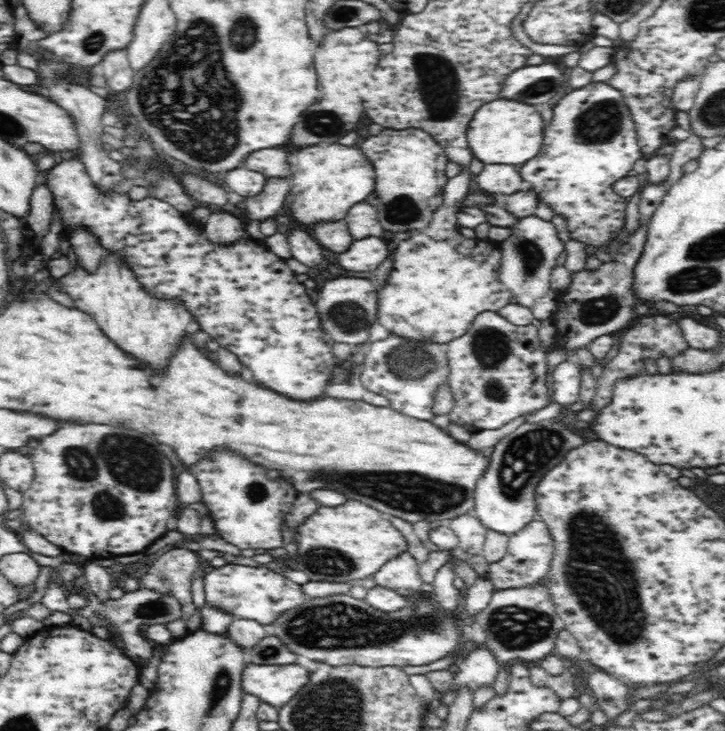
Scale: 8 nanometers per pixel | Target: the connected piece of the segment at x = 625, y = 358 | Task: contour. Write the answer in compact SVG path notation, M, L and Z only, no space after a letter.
M648 316L642 318L638 324L627 330L624 336L618 342L618 353L612 359L611 363L603 370L603 375L596 381L596 393L592 408L598 410L612 402L613 384L626 377L632 377L640 372L646 372L646 362L658 362L660 358L672 359L682 352L691 348L690 343L684 337L684 332L680 324L672 318L666 316Z

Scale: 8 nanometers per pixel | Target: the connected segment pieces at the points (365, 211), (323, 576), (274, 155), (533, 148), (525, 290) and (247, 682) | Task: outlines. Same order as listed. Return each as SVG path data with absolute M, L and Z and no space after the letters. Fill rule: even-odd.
M367 200L362 203L356 203L356 208L350 208L346 220L348 226L354 234L356 240L366 238L366 236L392 236L392 232L386 232L380 219L378 219L378 211L374 205L371 205Z
M348 500L342 506L322 506L308 520L295 526L293 542L297 551L292 566L303 570L309 580L352 581L374 574L390 558L407 550L407 541L390 520L384 520L378 510ZM332 562L346 562L348 568L334 568Z
M283 147L282 150L278 150L278 148L262 148L260 152L252 152L252 156L248 156L248 164L244 162L244 166L254 170L254 172L262 172L266 176L288 177L288 174L290 174L290 168L288 168L290 151L291 149L288 147Z
M504 97L487 102L472 117L467 133L469 149L482 162L522 166L540 154L544 141L544 120L536 106Z
M537 215L519 219L510 238L502 242L502 282L514 290L514 302L531 309L536 320L553 319L557 310L554 296L546 294L553 291L550 290L550 270L564 249L564 240L558 236L554 223Z
M248 664L241 676L243 692L250 696L257 696L262 703L276 708L284 706L299 690L306 686L311 678L311 673L297 664L288 665L262 665Z

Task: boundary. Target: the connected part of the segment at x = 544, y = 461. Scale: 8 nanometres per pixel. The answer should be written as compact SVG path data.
M546 419L538 423L526 421L516 430L502 438L492 448L491 462L486 472L475 484L475 507L472 515L480 519L484 526L490 526L499 534L517 533L524 528L536 514L535 490L548 470L552 470L570 448L584 444L569 427L558 419Z

